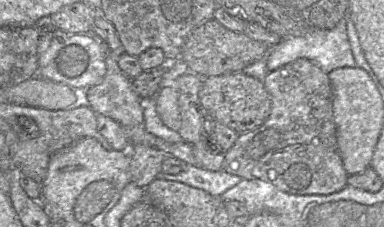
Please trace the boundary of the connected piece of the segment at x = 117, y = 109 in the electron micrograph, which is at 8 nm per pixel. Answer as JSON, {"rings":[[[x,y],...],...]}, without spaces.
{"rings":[[[109,50],[104,79],[82,92],[82,100],[97,115],[115,120],[124,129],[144,124],[143,100],[135,93],[132,80],[120,69],[118,58]]]}

